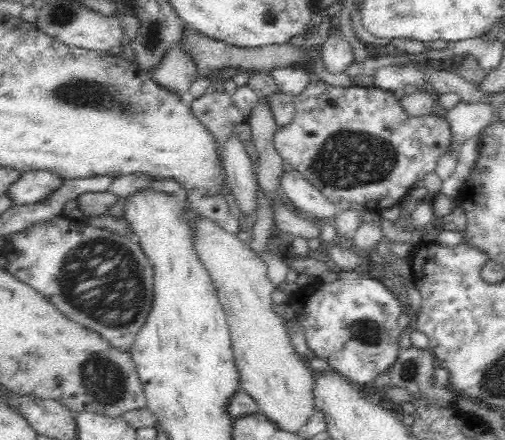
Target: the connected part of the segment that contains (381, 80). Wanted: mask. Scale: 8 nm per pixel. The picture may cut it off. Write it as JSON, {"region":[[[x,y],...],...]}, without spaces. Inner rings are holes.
{"region":[[[409,63],[407,65],[387,65],[387,67],[381,67],[381,69],[377,69],[377,71],[375,71],[375,75],[374,75],[374,86],[379,87],[380,89],[383,89],[385,91],[395,91],[397,89],[405,89],[405,87],[409,87],[411,88],[412,85],[415,86],[415,88],[419,88],[419,87],[423,87],[424,85],[426,85],[426,83],[428,83],[427,88],[429,89],[428,91],[431,91],[431,84],[429,84],[429,82],[427,82],[427,78],[425,78],[425,74],[423,74],[423,71],[419,70],[419,68],[417,68],[417,66],[415,66],[413,63]]]}

